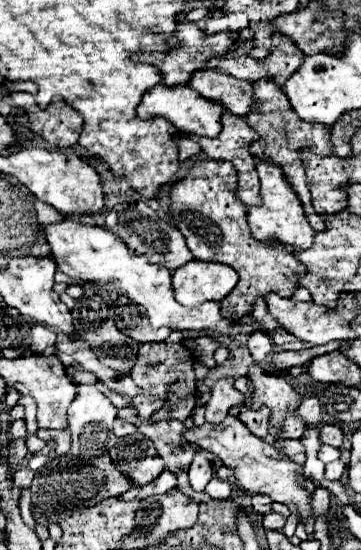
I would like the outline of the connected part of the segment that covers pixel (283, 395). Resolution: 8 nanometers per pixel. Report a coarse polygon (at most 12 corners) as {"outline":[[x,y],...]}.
{"outline":[[254,365],[252,407],[270,407],[278,439],[300,439],[304,423],[294,415],[300,395],[284,375]]}

